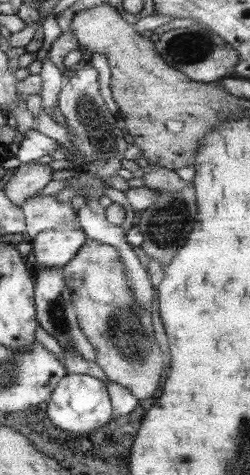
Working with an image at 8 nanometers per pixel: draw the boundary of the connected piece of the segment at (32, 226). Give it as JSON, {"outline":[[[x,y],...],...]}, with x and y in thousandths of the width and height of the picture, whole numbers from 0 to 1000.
{"outline":[[[152,406],[80,440],[100,448],[108,499],[124,503],[176,484],[308,469],[308,442],[288,440],[280,425],[236,425],[212,411]]]}

